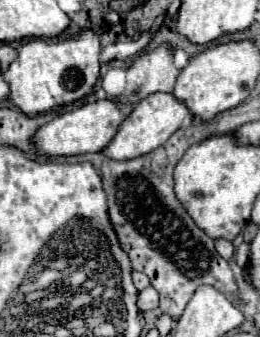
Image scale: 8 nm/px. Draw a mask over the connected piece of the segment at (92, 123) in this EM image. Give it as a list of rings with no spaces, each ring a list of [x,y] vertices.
[[[103,99],[97,103],[87,103],[81,109],[73,109],[69,113],[63,113],[55,119],[51,119],[49,123],[41,125],[31,141],[35,145],[35,151],[39,155],[47,155],[47,157],[69,157],[69,155],[83,155],[83,153],[95,153],[101,151],[115,135],[115,129],[121,125],[123,117],[127,117],[127,113],[131,113],[131,105],[119,105],[115,101]]]

